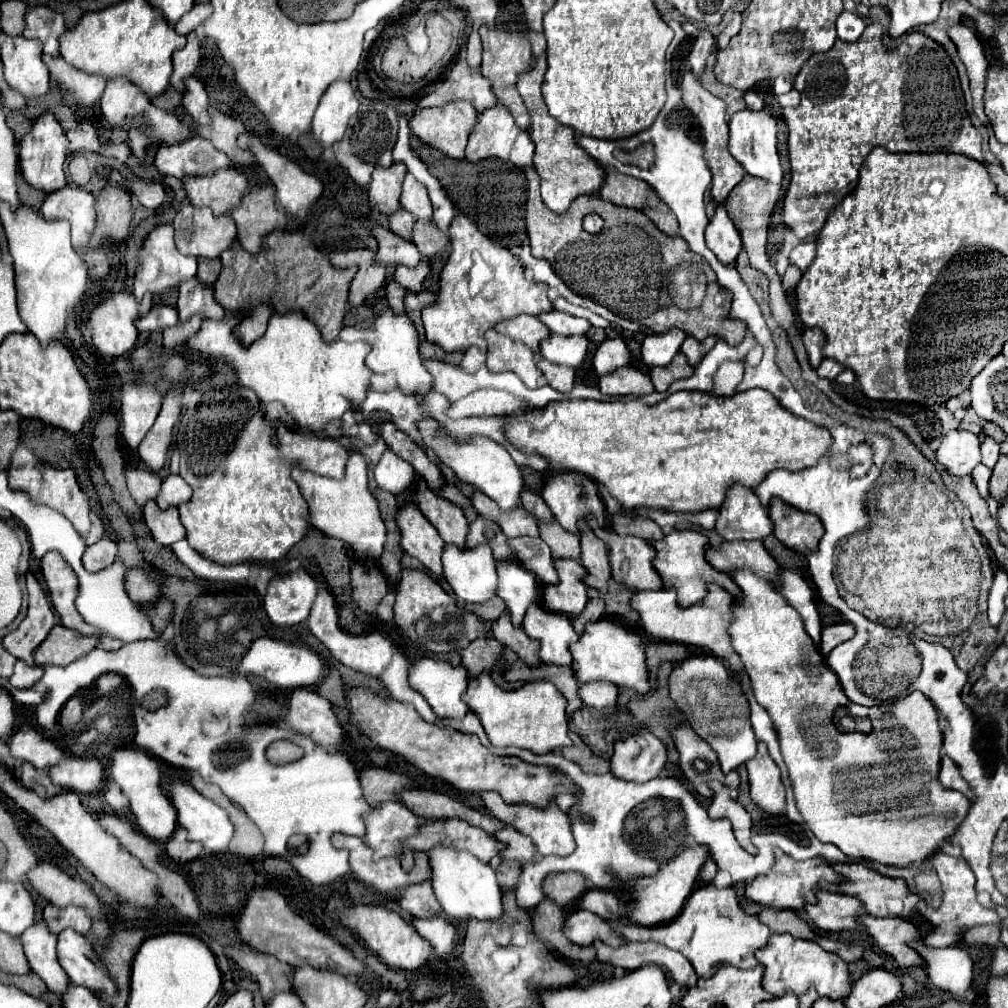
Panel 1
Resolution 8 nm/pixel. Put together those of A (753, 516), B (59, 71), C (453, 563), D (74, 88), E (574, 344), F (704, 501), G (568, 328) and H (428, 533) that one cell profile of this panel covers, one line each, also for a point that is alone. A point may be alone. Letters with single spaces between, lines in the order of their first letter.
A
B D
C
E
F
G
H

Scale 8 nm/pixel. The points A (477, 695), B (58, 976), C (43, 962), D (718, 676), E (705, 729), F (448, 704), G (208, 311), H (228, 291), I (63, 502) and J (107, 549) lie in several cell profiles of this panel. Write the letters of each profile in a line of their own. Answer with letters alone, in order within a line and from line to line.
A
B C
D E
F
G
H
I
J

